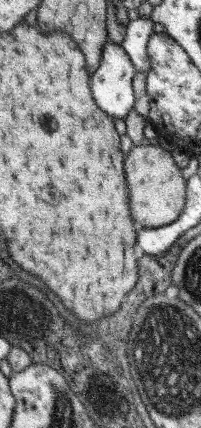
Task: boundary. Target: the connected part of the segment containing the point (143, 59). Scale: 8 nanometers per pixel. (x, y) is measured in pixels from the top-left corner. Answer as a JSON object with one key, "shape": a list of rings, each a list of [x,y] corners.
{"shape":[[[140,16],[137,20],[131,21],[127,29],[127,37],[121,44],[123,50],[129,54],[139,73],[150,72],[150,57],[148,45],[153,37],[153,20],[148,16]]]}

